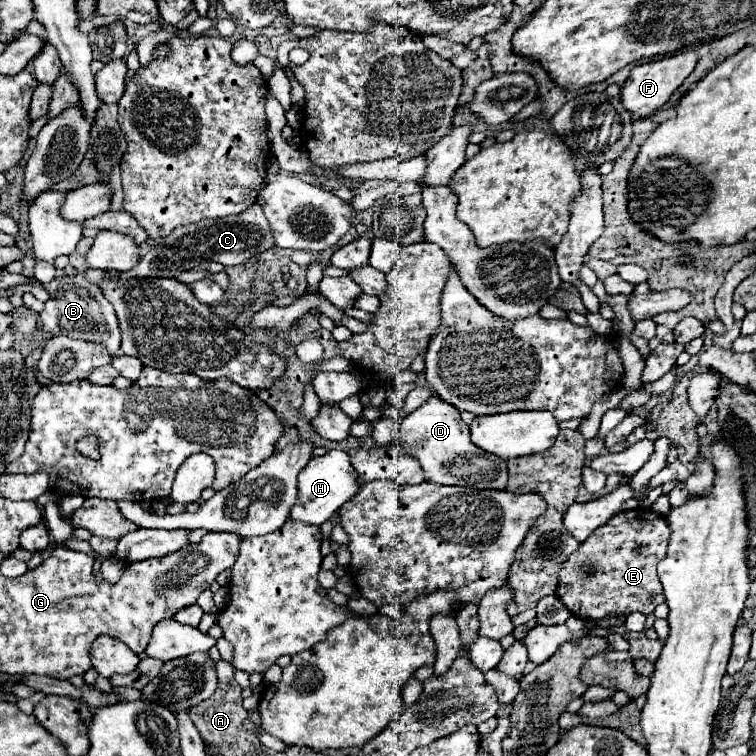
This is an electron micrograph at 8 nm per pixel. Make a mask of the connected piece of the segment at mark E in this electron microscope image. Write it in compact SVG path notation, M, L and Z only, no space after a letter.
M642 507L620 511L606 525L598 527L592 537L568 557L558 575L556 595L572 615L584 621L626 617L634 611L650 615L660 603L664 603L656 565L666 557L668 539L670 529L660 513Z

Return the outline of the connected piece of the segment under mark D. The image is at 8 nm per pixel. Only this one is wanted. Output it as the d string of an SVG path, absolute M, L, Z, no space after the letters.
M430 395L424 405L420 405L400 421L396 439L408 455L420 461L426 481L434 481L440 485L468 485L478 489L506 489L506 461L476 447L470 441L468 425L462 423L456 407L444 403L438 395Z

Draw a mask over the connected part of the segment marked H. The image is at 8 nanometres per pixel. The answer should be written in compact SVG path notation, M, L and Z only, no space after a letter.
M330 449L322 457L312 457L298 477L298 497L290 509L292 521L302 521L308 525L322 525L328 521L356 491L360 489L358 477L348 461L348 453L342 449Z

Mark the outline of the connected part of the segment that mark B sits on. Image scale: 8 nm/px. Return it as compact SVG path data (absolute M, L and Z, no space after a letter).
M80 273L80 275L62 275L62 277L56 277L52 283L44 283L42 287L50 293L50 299L46 301L44 311L40 313L40 319L42 319L46 331L50 331L52 335L68 335L72 339L84 339L84 341L104 345L104 349L108 351L110 357L116 357L120 353L120 327L118 327L118 321L116 321L116 313L114 313L110 301L102 297L100 287L94 285L94 283L88 283L84 279L84 273Z

